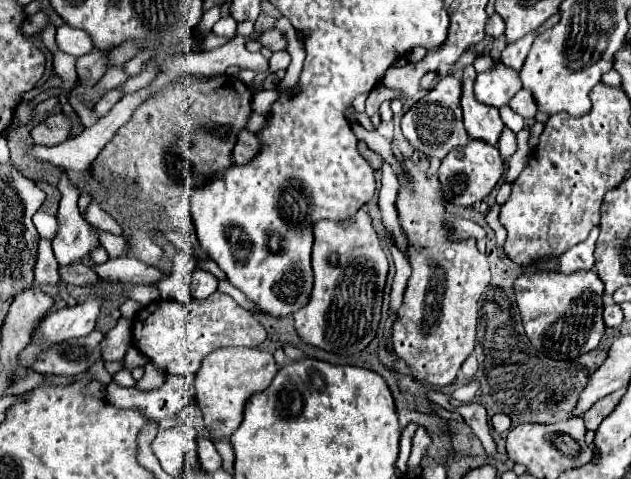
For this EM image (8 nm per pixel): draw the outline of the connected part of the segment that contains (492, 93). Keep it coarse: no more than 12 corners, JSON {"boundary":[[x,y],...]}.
{"boundary":[[496,60],[474,82],[476,100],[496,108],[522,90],[520,74]]}

